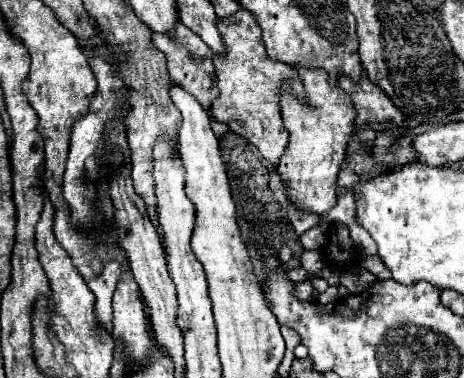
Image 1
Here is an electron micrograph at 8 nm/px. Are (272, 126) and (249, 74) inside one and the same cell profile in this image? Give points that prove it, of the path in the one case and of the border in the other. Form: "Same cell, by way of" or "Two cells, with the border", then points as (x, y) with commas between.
Same cell, by way of (273, 122), (256, 95)

